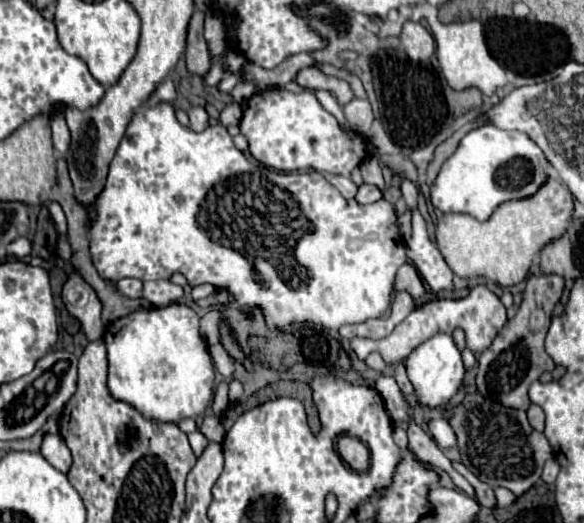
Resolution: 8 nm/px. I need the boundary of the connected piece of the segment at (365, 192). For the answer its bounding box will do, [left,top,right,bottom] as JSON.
[355,184,383,204]

